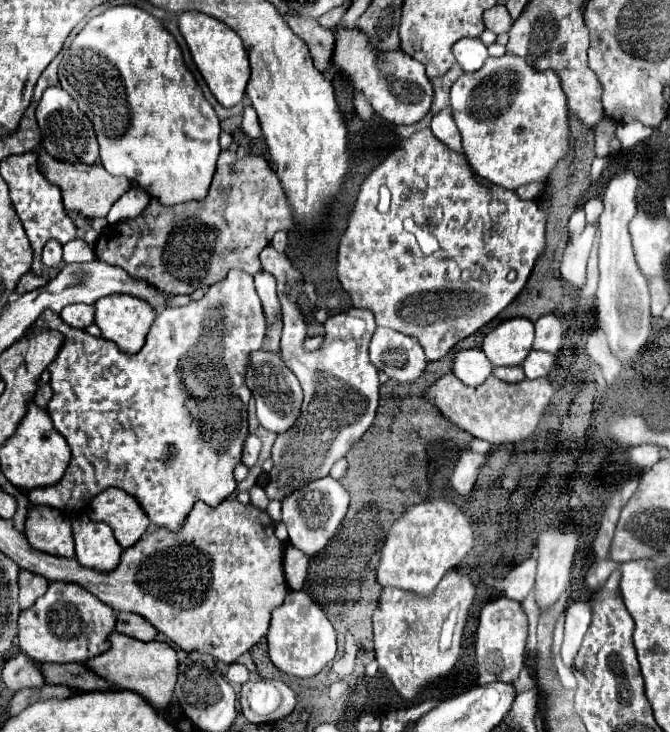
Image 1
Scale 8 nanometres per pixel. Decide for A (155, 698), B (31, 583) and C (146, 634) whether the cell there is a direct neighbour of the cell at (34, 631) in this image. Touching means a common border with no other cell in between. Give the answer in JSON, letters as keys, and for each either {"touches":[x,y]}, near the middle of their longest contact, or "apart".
{"A":{"touches":[104,651]},"B":{"touches":[37,598]},"C":{"touches":[115,621]}}

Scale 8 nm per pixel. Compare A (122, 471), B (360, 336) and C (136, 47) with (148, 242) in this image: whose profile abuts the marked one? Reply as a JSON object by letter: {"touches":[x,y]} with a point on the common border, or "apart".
{"A":{"touches":[227,274]},"B":{"touches":[259,258]},"C":{"touches":[193,200]}}

